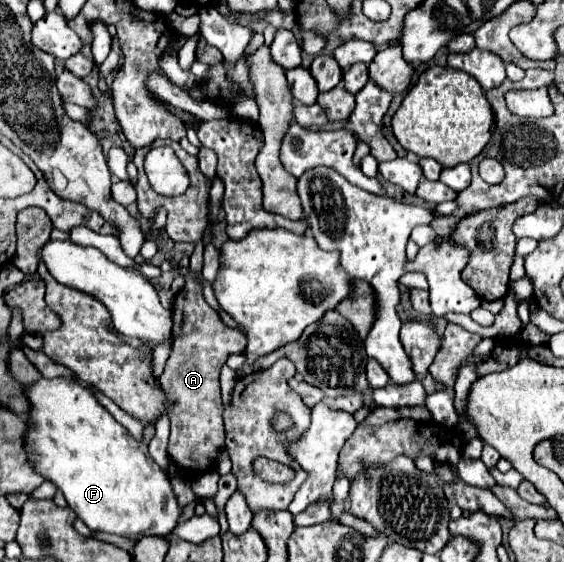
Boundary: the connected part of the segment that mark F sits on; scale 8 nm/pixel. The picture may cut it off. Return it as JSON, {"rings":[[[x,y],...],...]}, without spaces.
{"rings":[[[67,377],[41,379],[27,387],[27,397],[31,401],[31,413],[27,419],[33,421],[33,427],[27,433],[29,459],[45,479],[53,481],[63,491],[69,507],[91,531],[123,535],[135,541],[141,539],[149,529],[153,529],[153,535],[157,537],[171,535],[181,519],[183,507],[177,503],[167,473],[155,465],[147,445],[129,435],[129,431],[97,403],[91,389]]]}

